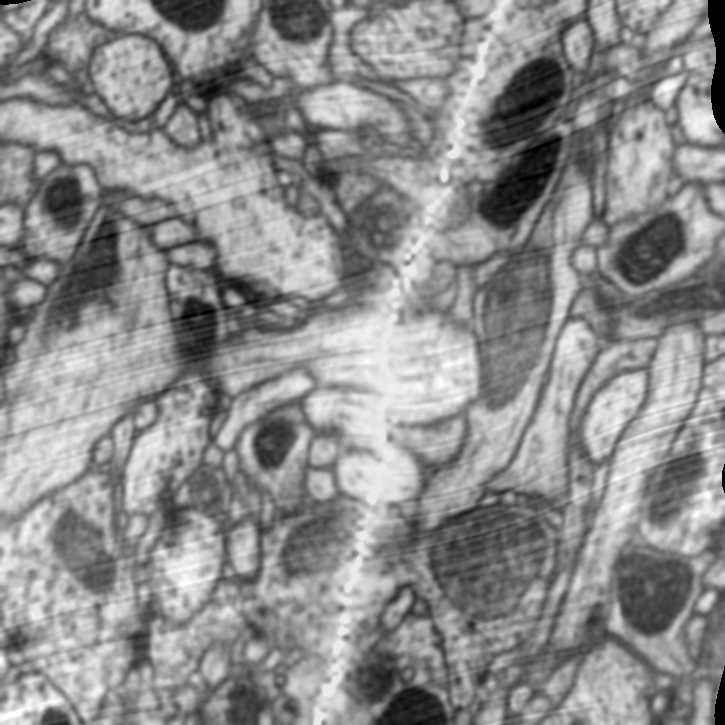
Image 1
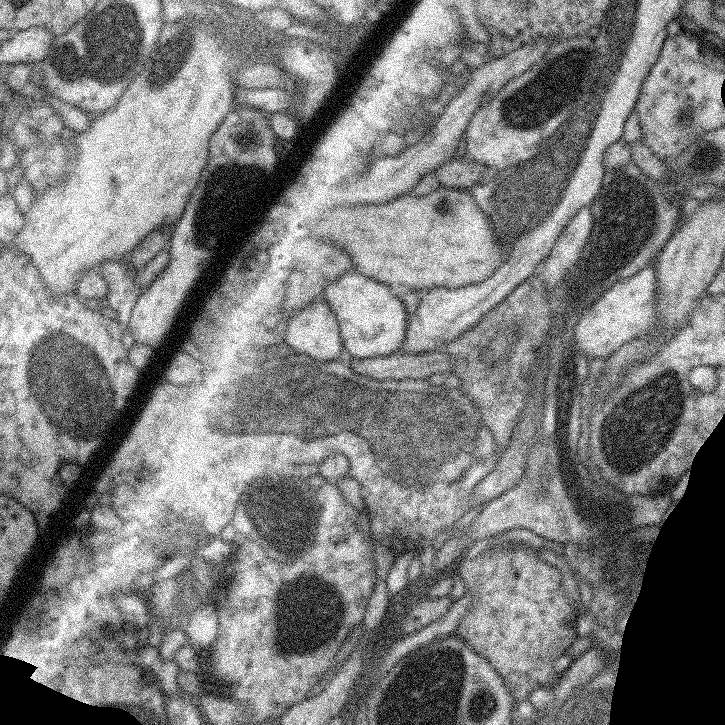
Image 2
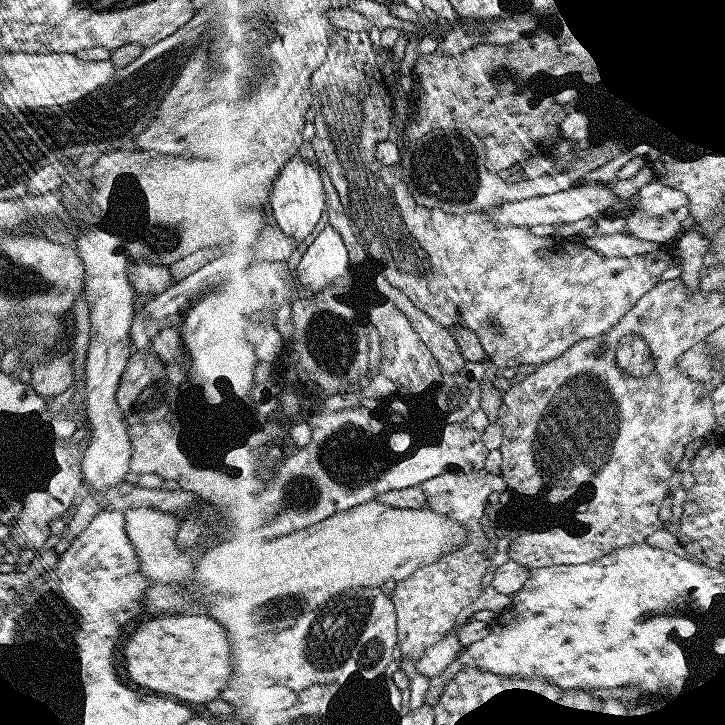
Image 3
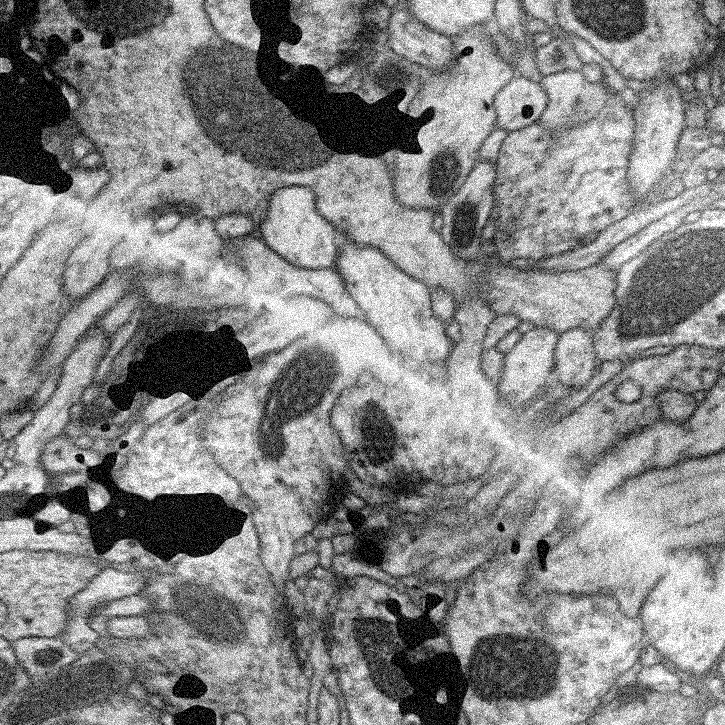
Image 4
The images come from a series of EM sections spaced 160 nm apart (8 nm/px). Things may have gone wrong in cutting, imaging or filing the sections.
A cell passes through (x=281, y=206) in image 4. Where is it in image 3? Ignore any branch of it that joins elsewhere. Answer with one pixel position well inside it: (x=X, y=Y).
(x=299, y=197)

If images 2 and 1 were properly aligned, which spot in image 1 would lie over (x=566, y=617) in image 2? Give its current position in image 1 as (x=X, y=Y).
(x=632, y=710)

